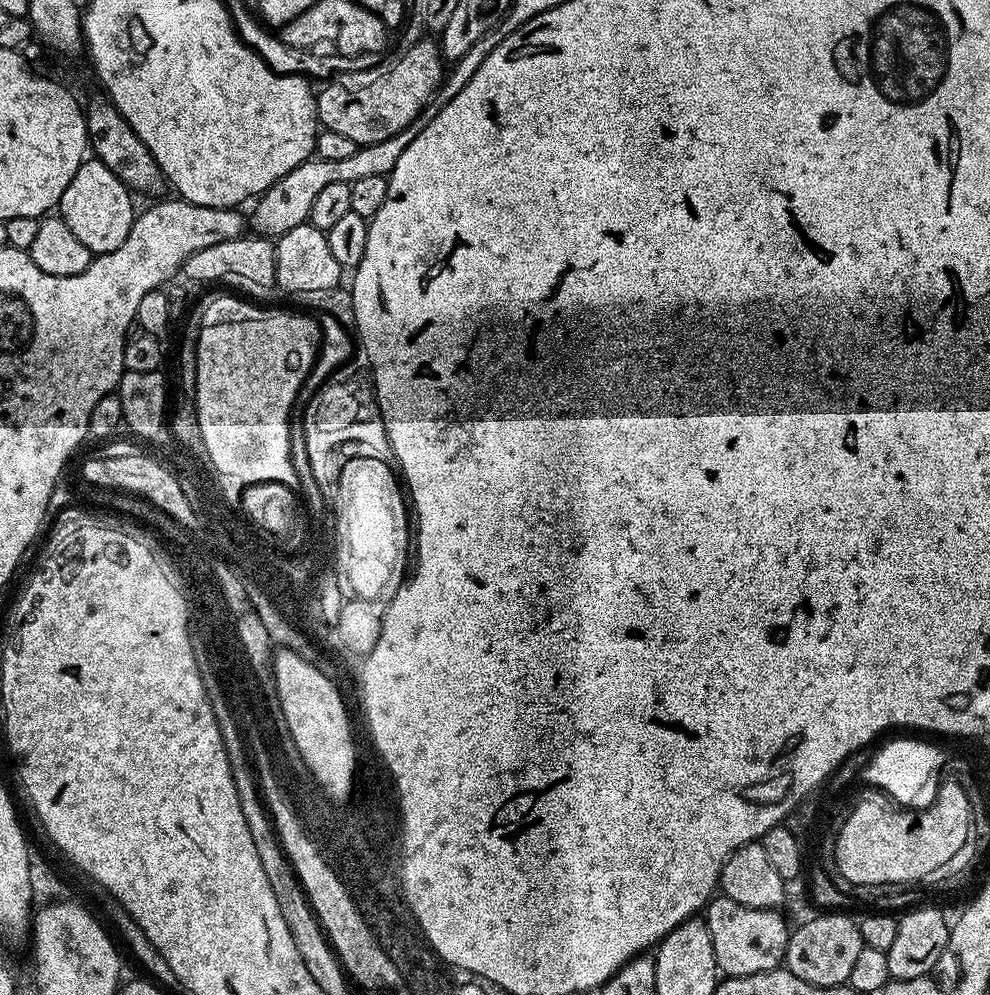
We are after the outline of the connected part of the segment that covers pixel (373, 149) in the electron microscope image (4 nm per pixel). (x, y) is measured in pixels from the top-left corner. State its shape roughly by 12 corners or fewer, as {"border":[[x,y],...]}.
{"border":[[418,119],[350,158],[313,158],[251,205],[250,228],[279,238],[305,223],[330,182],[388,176],[424,129]]}

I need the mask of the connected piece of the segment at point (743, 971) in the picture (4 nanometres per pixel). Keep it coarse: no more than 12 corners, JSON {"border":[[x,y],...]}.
{"border":[[723,894],[706,919],[731,978],[781,967],[790,924]]}

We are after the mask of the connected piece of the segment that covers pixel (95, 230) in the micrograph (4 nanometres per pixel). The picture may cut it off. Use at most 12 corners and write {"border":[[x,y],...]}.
{"border":[[101,160],[70,178],[58,215],[93,254],[118,250],[130,189]]}

